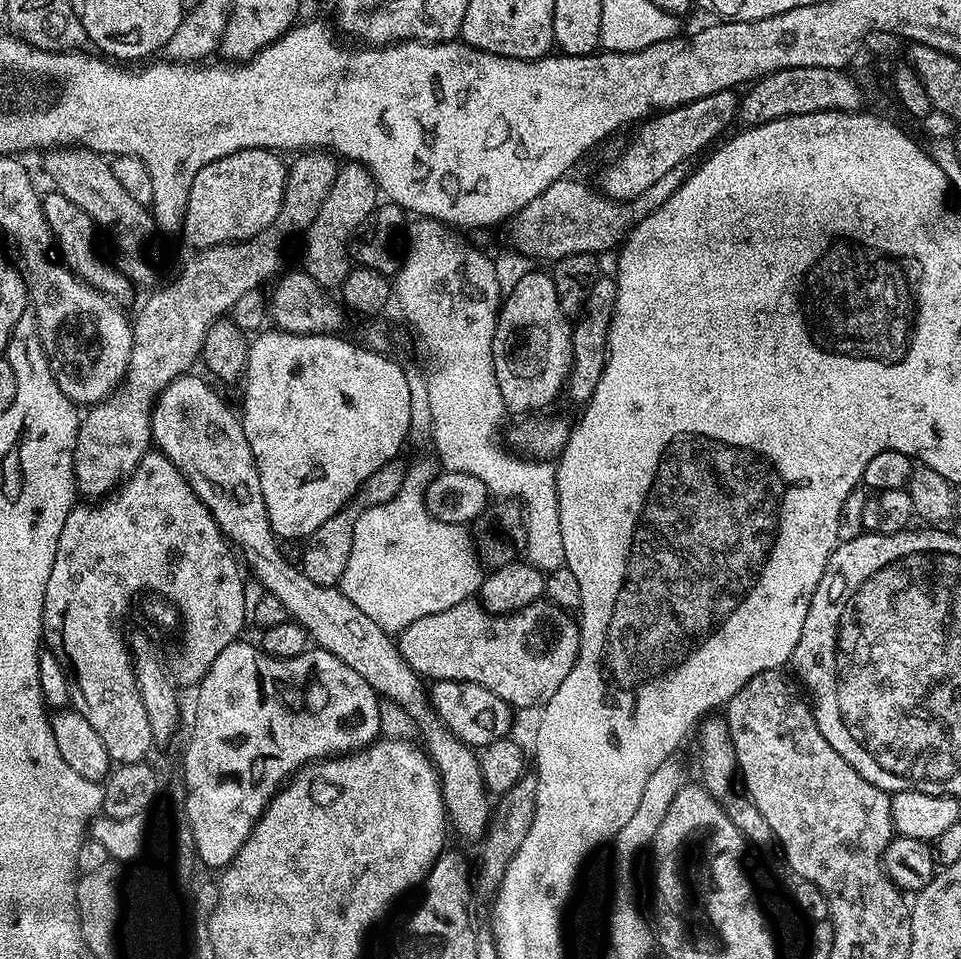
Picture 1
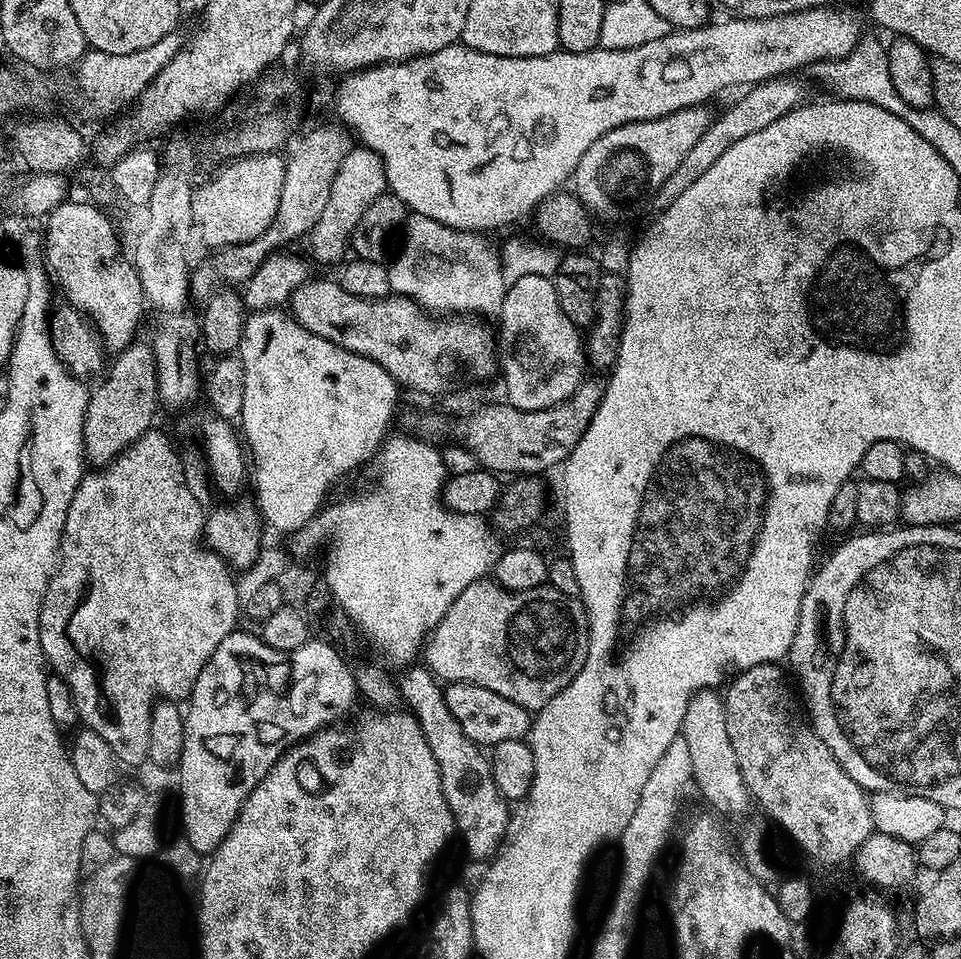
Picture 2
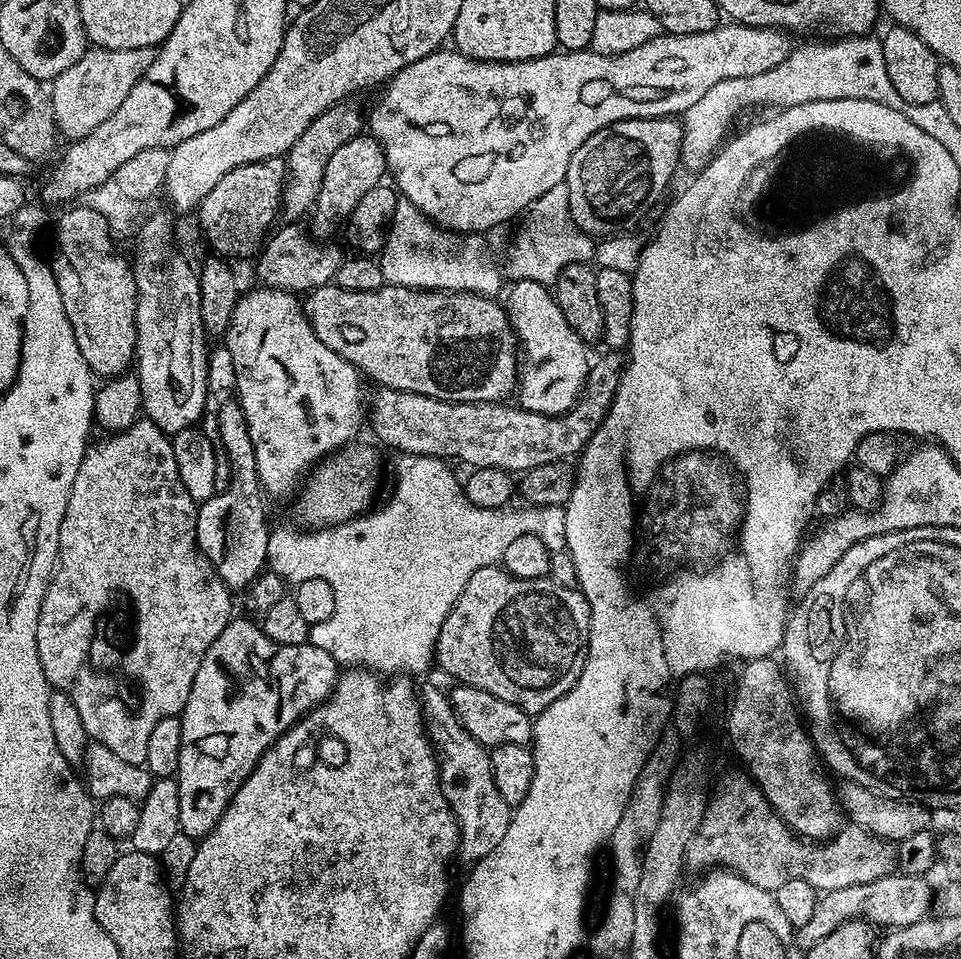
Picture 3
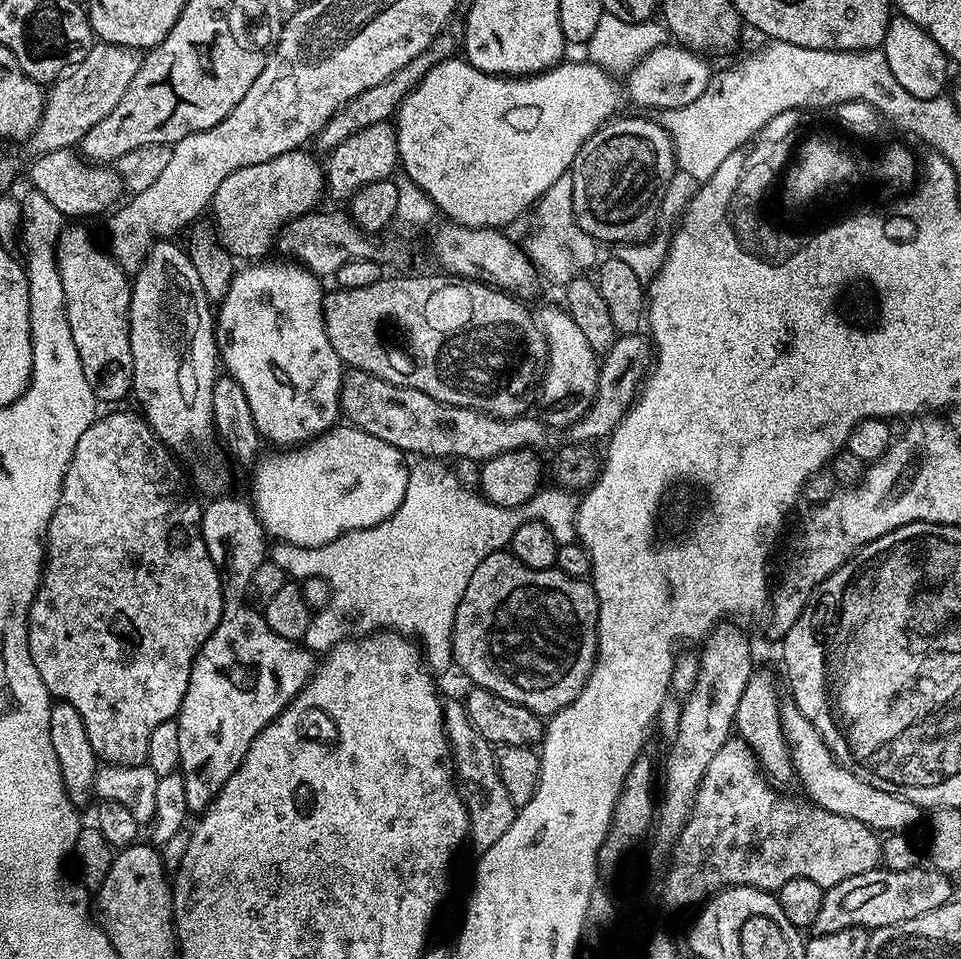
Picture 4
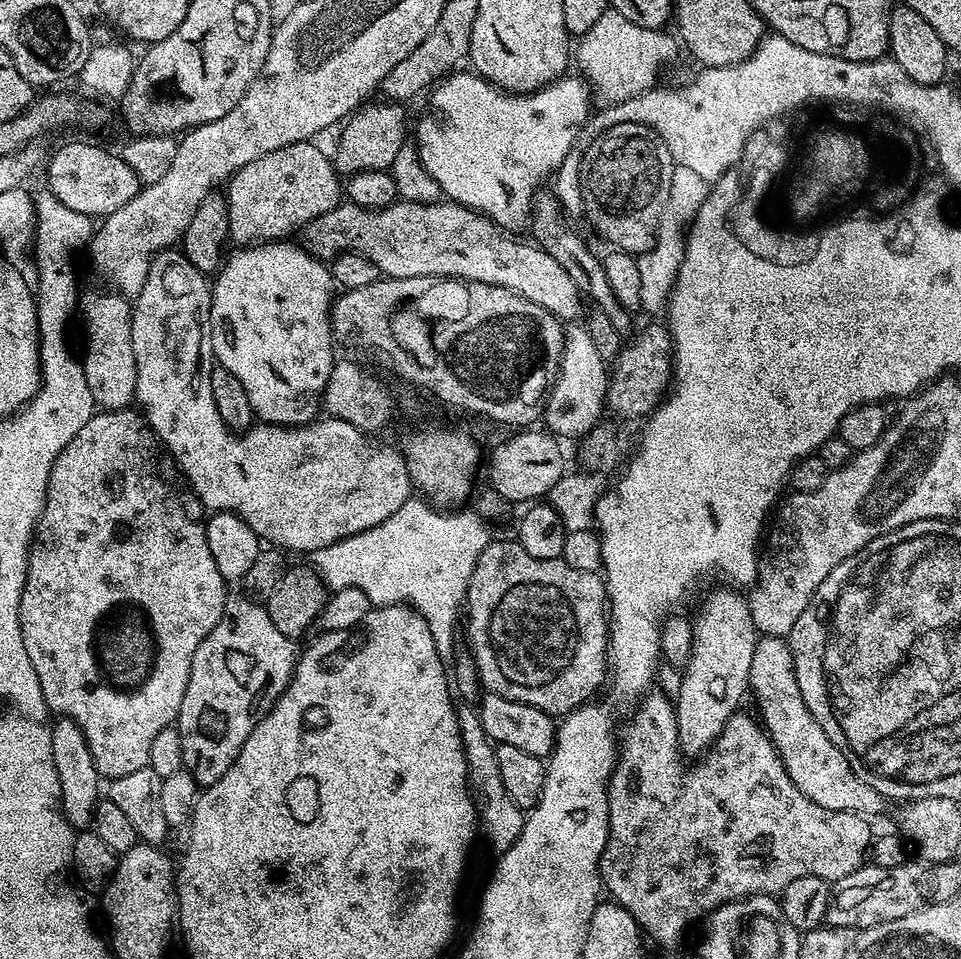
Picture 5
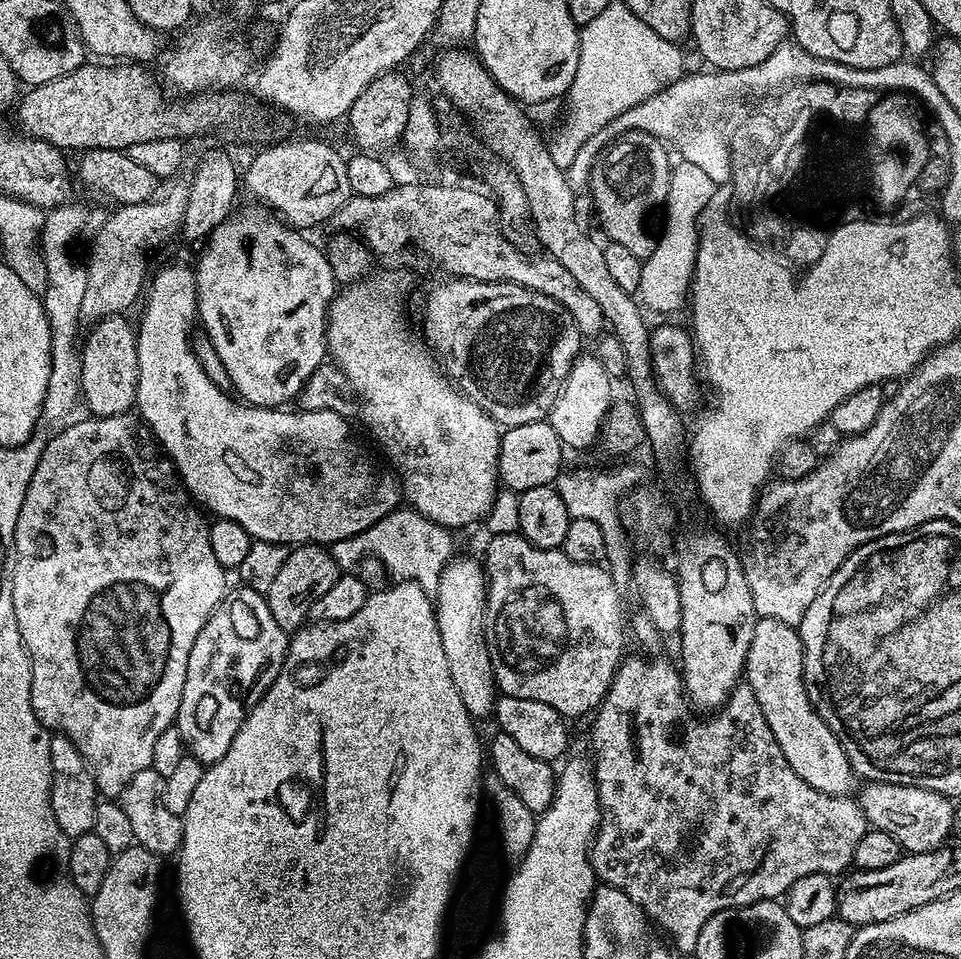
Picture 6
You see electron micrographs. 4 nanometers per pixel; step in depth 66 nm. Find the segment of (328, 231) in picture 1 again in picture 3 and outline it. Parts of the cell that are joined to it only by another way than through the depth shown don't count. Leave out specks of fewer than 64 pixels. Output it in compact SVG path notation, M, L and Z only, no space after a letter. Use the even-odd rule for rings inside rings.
M371 134L358 135L346 142L346 146L338 146L334 158L330 158L330 162L326 164L314 216L320 220L347 221L362 197L385 179L387 166L388 159L384 156L384 147Z

